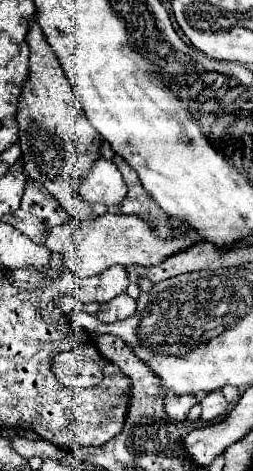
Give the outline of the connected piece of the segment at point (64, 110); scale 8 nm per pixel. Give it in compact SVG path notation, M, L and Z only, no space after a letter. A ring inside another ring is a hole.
M31 21L27 45L31 49L29 57L29 79L23 87L19 99L17 121L19 121L19 145L23 151L27 177L43 183L51 195L63 205L71 219L89 221L97 215L91 205L79 195L79 183L89 175L93 163L101 157L103 137L87 123L83 107L75 93L71 91L63 69L59 67L57 55L45 41L41 27Z

